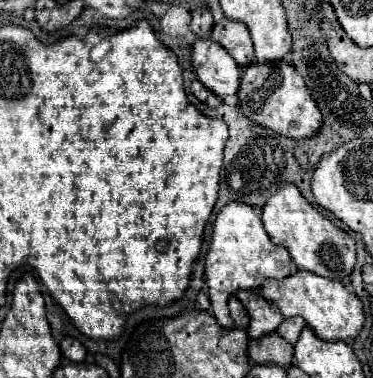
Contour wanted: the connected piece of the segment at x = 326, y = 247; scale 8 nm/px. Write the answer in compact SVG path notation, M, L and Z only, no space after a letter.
M285 184L275 194L271 194L271 198L267 198L261 220L271 240L287 246L299 270L309 270L319 276L339 280L343 284L349 282L349 276L355 266L355 240L349 232L337 228L327 216L315 210L301 196L295 184Z

